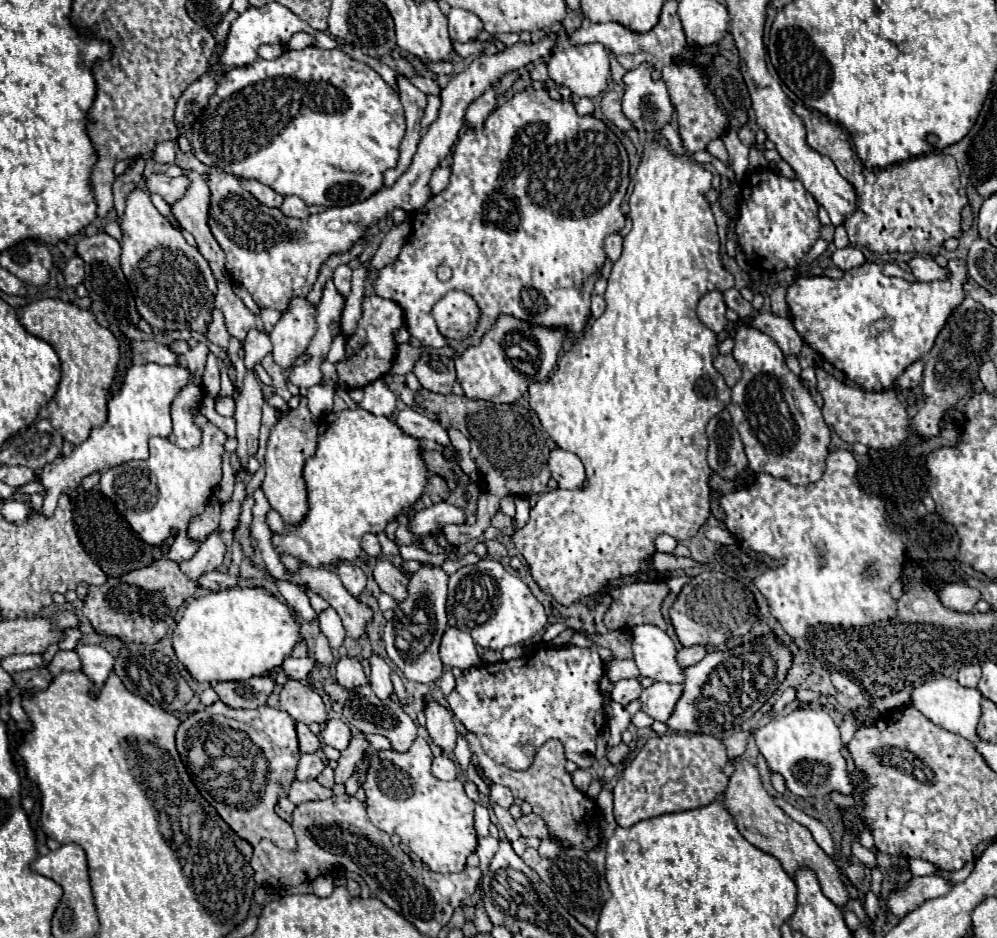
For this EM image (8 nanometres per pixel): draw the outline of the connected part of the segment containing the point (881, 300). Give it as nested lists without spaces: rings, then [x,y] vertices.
[[[962,258],[948,260],[948,276],[944,280],[932,282],[906,282],[904,278],[892,278],[882,272],[882,268],[874,262],[866,262],[860,268],[844,272],[842,280],[832,280],[828,276],[804,276],[798,278],[792,286],[788,286],[788,306],[790,318],[800,332],[802,340],[810,344],[822,358],[832,362],[838,370],[842,370],[848,380],[858,384],[864,390],[882,392],[892,388],[896,376],[912,364],[912,360],[924,358],[932,346],[940,330],[944,328],[950,314],[962,304],[966,290],[964,284],[968,280],[968,268]]]

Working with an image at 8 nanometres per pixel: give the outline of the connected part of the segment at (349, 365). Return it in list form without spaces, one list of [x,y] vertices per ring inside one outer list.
[[[376,294],[364,296],[362,318],[358,320],[354,334],[346,340],[346,346],[344,346],[346,356],[344,356],[344,360],[336,362],[338,380],[344,382],[348,386],[348,390],[354,390],[354,388],[364,388],[364,386],[372,384],[374,380],[378,380],[380,376],[384,376],[390,370],[392,360],[396,356],[396,346],[398,346],[396,332],[402,326],[404,326],[404,312],[396,302],[384,300]]]

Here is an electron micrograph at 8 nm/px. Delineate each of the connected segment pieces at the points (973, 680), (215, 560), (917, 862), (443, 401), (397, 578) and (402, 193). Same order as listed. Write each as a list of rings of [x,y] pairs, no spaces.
[[[964,666],[958,672],[958,682],[966,688],[976,688],[980,680],[980,666]]]
[[[212,532],[212,536],[208,536],[208,540],[200,546],[200,550],[196,552],[196,556],[180,564],[180,570],[190,580],[196,582],[196,578],[200,574],[210,572],[210,570],[216,570],[222,564],[224,554],[226,554],[226,544],[224,544],[220,532]]]
[[[909,859],[909,870],[915,877],[938,874],[938,867],[921,859]]]
[[[424,388],[416,392],[416,402],[428,412],[436,414],[444,428],[458,428],[472,444],[470,456],[478,470],[486,480],[486,488],[478,498],[478,514],[476,524],[466,526],[450,526],[450,544],[452,548],[462,546],[478,536],[490,526],[490,518],[500,510],[498,502],[502,496],[532,496],[546,490],[546,482],[550,478],[548,472],[548,454],[550,448],[542,434],[542,428],[534,428],[530,412],[518,404],[492,404],[484,400],[468,400],[466,396],[456,394],[434,394]]]
[[[378,560],[374,566],[374,580],[378,582],[380,590],[394,596],[398,602],[404,600],[406,596],[406,584],[408,578],[402,570],[398,570],[392,562],[388,560]]]
[[[544,36],[542,40],[532,44],[518,42],[512,48],[506,48],[504,52],[478,56],[462,74],[456,74],[450,84],[440,92],[440,114],[422,134],[418,152],[414,154],[410,168],[398,178],[392,188],[382,188],[368,200],[342,208],[328,208],[326,212],[310,216],[308,220],[292,220],[284,216],[278,208],[268,208],[260,204],[248,190],[240,186],[240,180],[236,176],[212,170],[208,174],[208,186],[212,192],[208,226],[226,254],[226,272],[230,274],[230,280],[234,284],[242,284],[252,294],[258,306],[284,312],[284,308],[288,308],[288,300],[296,296],[296,292],[300,292],[300,296],[308,294],[308,290],[316,282],[320,266],[324,264],[324,260],[328,260],[328,256],[350,248],[360,236],[364,236],[364,232],[374,222],[390,214],[394,208],[402,208],[406,212],[422,208],[432,196],[428,188],[432,170],[440,164],[440,160],[446,158],[446,154],[458,140],[458,132],[464,126],[464,114],[470,102],[482,96],[484,90],[488,90],[506,72],[522,68],[542,56],[548,56],[552,46],[552,36]]]

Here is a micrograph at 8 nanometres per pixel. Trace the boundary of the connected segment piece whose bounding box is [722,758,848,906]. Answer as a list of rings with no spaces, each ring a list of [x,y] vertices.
[[[746,758],[734,760],[734,774],[730,776],[726,790],[722,792],[722,804],[726,806],[726,810],[734,818],[738,832],[750,844],[754,844],[756,848],[760,848],[762,852],[772,854],[774,858],[778,858],[780,864],[784,866],[784,870],[790,876],[794,876],[794,870],[798,866],[808,866],[808,868],[812,868],[816,872],[818,882],[822,886],[822,892],[836,906],[842,906],[848,900],[848,892],[846,892],[844,884],[840,882],[836,862],[832,858],[828,858],[824,854],[824,850],[814,842],[814,838],[812,838],[812,834],[810,834],[808,828],[804,828],[802,824],[798,824],[796,820],[792,820],[782,808],[778,808],[774,804],[772,796],[762,786],[758,768],[754,764],[750,764]]]

